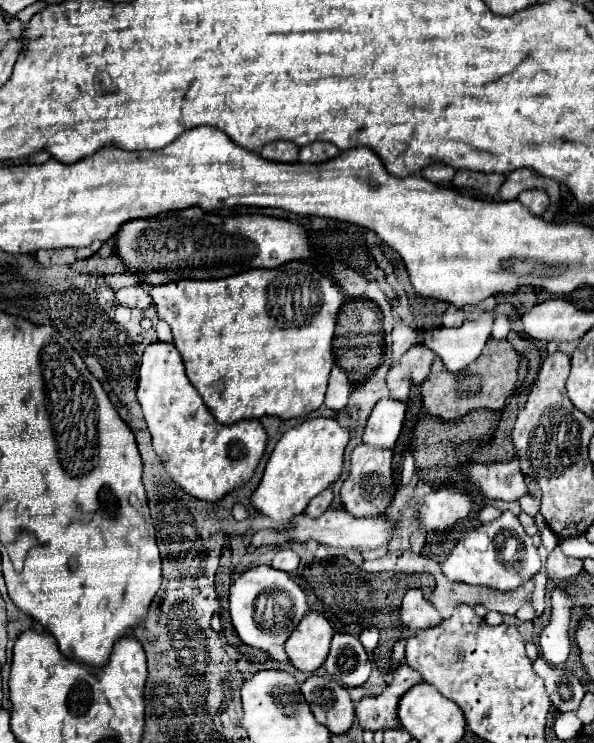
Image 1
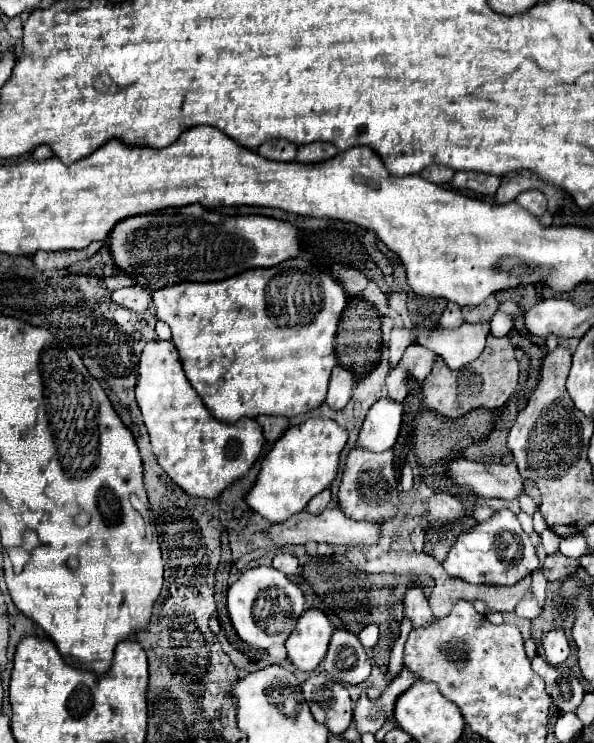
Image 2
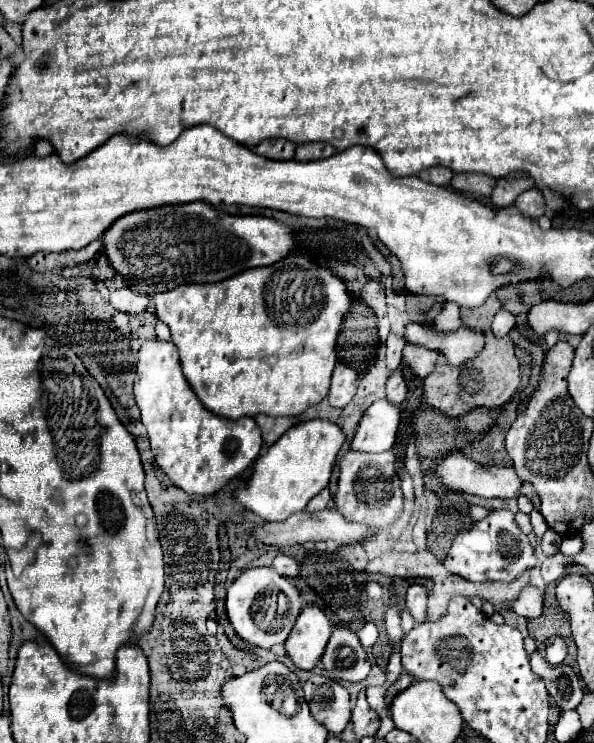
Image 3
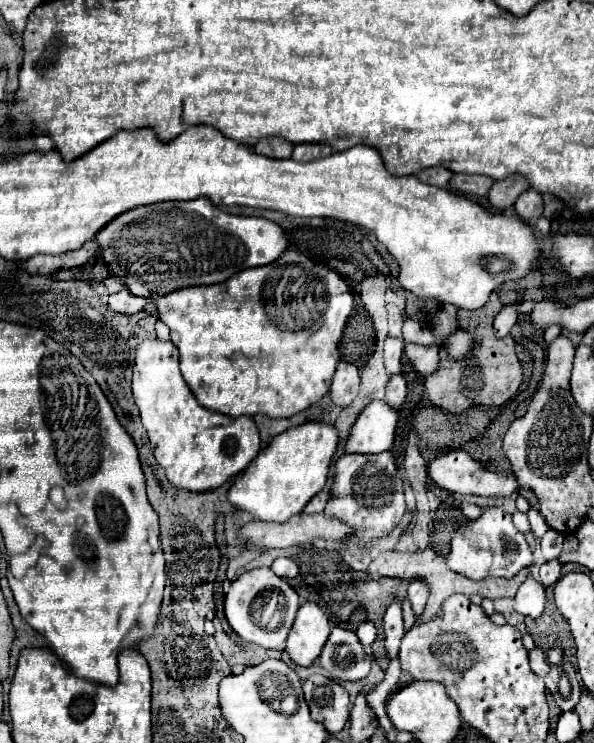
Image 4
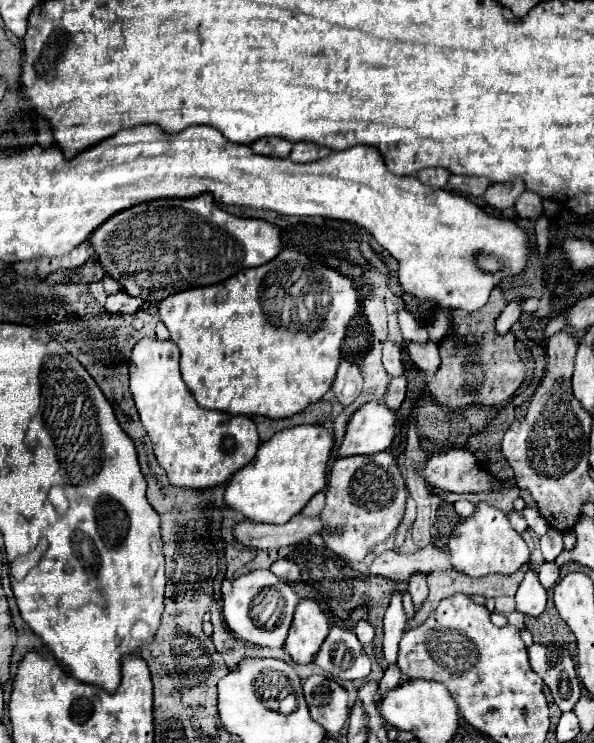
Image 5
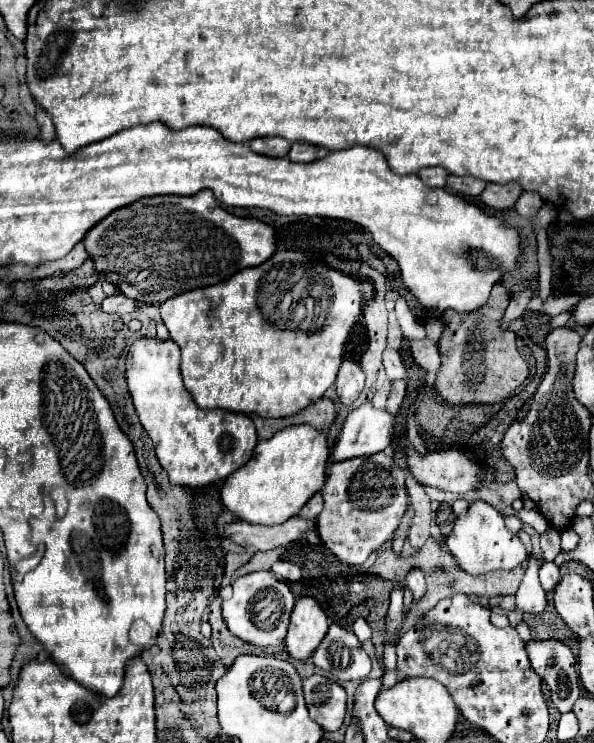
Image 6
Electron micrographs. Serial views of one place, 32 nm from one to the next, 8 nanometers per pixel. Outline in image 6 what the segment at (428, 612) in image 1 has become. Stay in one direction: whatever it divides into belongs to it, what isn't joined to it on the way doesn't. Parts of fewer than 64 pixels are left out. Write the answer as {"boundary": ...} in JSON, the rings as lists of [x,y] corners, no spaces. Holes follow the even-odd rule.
{"boundary":[[[412,568],[406,578],[404,578],[404,584],[414,592],[414,600],[420,600],[424,596],[424,590],[426,590],[426,582],[424,582],[424,574],[420,568]]]}

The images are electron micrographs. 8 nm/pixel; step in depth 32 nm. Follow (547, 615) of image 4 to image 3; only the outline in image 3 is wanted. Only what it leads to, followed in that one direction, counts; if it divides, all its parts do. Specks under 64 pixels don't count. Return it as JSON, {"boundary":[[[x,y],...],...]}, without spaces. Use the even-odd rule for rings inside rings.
{"boundary":[[[552,586],[546,588],[546,602],[544,602],[542,616],[538,616],[534,620],[528,620],[528,632],[536,640],[536,646],[538,646],[540,652],[546,650],[548,638],[552,634],[560,634],[562,638],[566,638],[564,632],[568,632],[568,628],[564,626],[562,612],[554,604],[554,590],[552,590]]]}

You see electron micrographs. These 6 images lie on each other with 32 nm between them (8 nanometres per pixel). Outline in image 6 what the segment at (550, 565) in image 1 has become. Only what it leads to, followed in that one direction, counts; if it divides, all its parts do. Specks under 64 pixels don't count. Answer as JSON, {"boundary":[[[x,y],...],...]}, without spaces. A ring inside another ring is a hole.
{"boundary":[[[542,564],[542,566],[540,566],[540,582],[542,582],[542,588],[544,588],[546,592],[554,590],[556,584],[560,582],[558,566],[556,566],[556,564]]]}

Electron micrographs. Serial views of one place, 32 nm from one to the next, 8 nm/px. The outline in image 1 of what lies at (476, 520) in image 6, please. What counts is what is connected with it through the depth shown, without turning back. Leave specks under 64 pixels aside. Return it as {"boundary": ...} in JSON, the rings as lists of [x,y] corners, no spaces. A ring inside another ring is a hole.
{"boundary":[[[502,512],[500,518],[486,522],[464,536],[456,542],[452,548],[450,556],[442,562],[442,572],[450,580],[460,580],[466,584],[480,584],[480,586],[490,586],[496,590],[512,590],[532,578],[536,572],[540,572],[540,556],[536,546],[532,544],[532,538],[522,530],[518,518],[512,512]],[[516,538],[516,550],[512,560],[506,558],[506,540]]]}

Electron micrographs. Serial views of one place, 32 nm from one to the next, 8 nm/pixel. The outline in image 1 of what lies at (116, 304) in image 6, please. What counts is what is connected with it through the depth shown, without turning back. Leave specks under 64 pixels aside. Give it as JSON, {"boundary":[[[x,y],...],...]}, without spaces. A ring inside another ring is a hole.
{"boundary":[[[132,286],[132,288],[120,288],[116,294],[116,300],[128,308],[146,310],[152,304],[152,298],[148,294],[148,286]]]}

